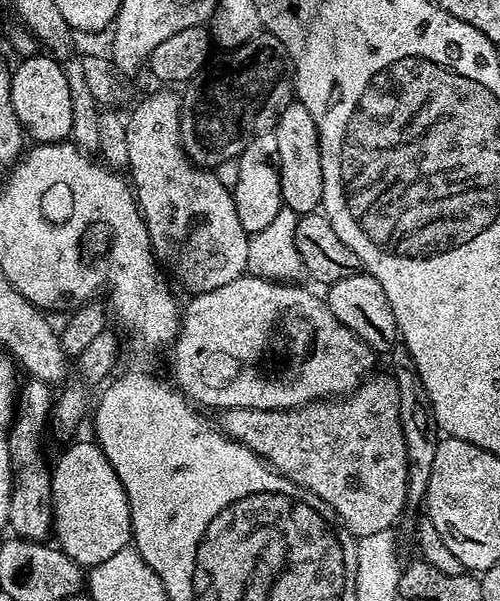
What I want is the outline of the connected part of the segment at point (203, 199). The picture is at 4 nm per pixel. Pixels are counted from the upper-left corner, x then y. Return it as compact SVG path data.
M161 87L158 93L143 98L133 114L128 114L125 123L129 160L127 173L137 203L144 210L145 226L149 239L153 242L154 257L167 273L169 268L168 276L174 282L177 280L183 288L190 289L190 294L196 295L215 291L215 287L223 287L226 283L246 276L251 234L243 231L243 226L239 223L232 192L219 183L213 171L194 165L186 155L181 142L181 97L172 91L172 88Z

